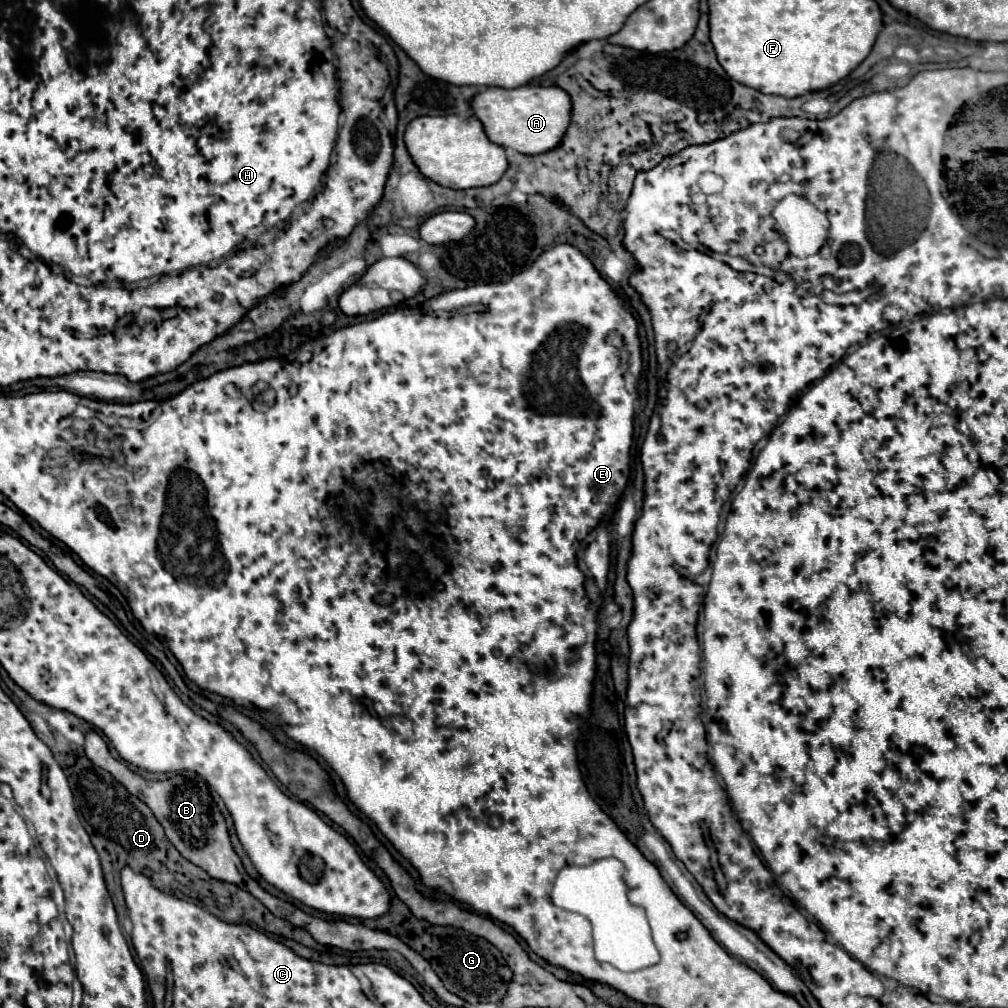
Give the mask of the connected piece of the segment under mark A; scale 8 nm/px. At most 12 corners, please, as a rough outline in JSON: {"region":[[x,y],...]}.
{"region":[[557,86],[487,88],[473,112],[491,142],[555,150],[571,124]]}

